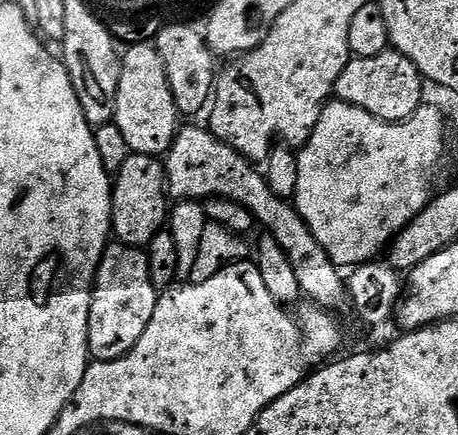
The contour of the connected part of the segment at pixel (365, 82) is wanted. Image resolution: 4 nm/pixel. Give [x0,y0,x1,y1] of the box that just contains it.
[334,50,424,124]

